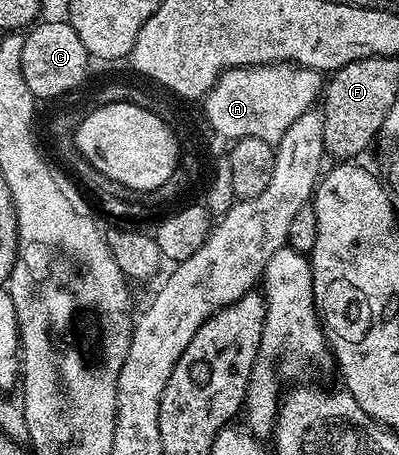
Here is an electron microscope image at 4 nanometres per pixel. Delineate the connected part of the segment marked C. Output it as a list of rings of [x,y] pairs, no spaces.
[[[68,19],[44,20],[32,25],[24,33],[23,42],[23,79],[34,98],[41,102],[75,91],[84,82],[91,65],[90,54],[79,39],[79,34],[75,34],[69,25]]]

